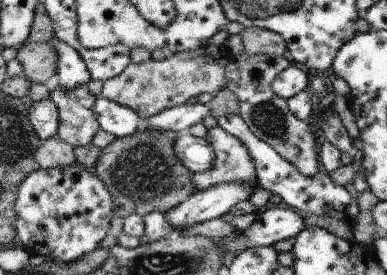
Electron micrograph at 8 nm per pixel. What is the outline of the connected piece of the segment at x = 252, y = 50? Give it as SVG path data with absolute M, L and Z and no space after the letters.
M251 25L239 34L242 37L244 51L250 55L266 54L282 56L287 50L286 41L274 31Z

